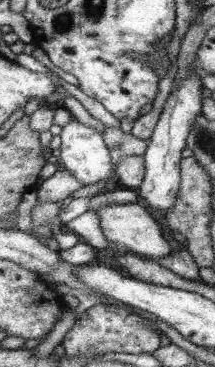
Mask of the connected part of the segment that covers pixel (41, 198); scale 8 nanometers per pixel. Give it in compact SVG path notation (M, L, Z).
M57 170L53 176L41 182L41 186L35 190L35 206L39 208L41 204L57 204L69 198L75 190L83 188L71 172L67 170Z

